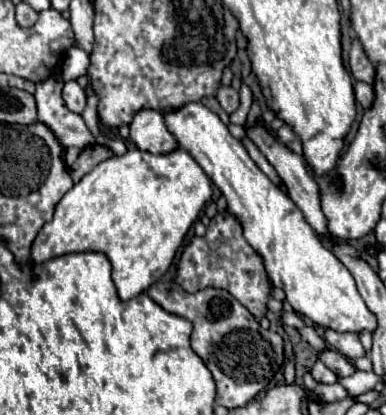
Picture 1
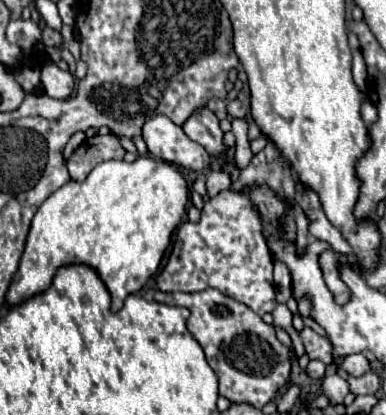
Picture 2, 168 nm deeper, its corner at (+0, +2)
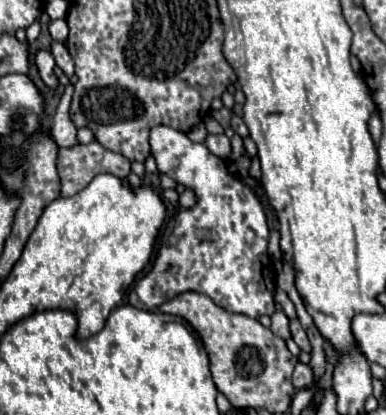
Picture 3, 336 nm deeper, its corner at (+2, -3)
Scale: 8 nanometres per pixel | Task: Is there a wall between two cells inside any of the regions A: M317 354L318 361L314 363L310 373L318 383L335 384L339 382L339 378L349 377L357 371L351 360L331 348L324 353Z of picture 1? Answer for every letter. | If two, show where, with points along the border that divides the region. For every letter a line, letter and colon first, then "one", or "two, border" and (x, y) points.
A: two, border (318, 360), (320, 359), (339, 377)

